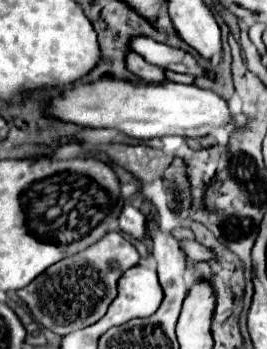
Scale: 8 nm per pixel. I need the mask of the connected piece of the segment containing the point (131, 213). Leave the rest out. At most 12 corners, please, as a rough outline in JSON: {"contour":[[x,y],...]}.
{"contour":[[125,204],[119,226],[137,240],[145,236],[145,216]]}

